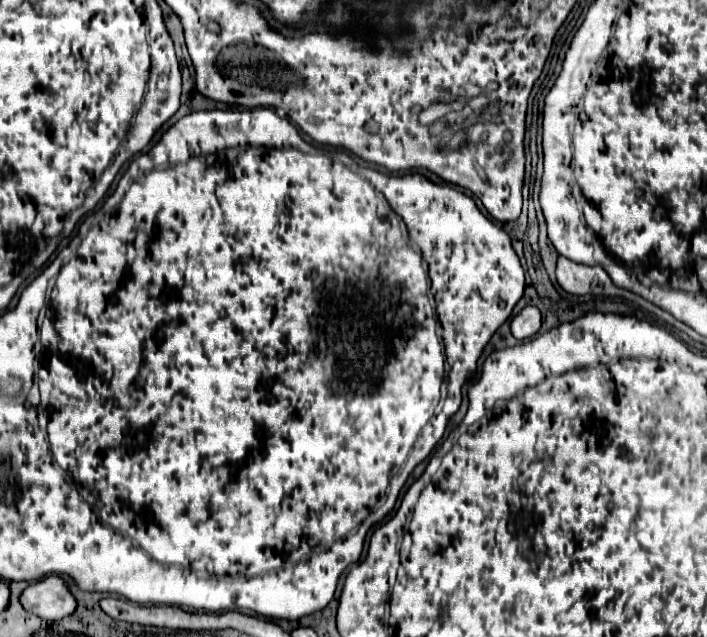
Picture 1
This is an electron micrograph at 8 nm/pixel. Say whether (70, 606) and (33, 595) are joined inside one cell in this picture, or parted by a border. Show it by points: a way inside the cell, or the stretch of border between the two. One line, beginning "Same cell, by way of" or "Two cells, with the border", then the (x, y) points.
Same cell, by way of (51, 609)

